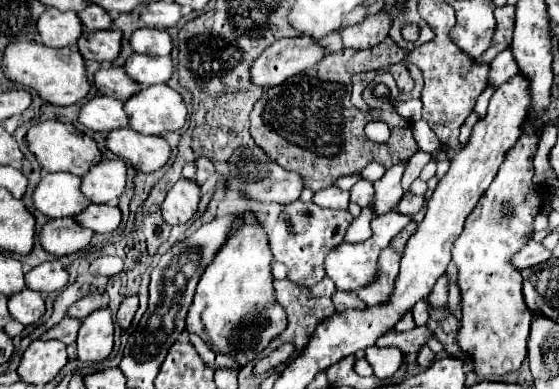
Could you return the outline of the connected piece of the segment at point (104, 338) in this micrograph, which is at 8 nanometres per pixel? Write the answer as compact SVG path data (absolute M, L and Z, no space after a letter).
M99 309L83 319L77 337L79 361L103 361L113 351L113 321L109 309Z

